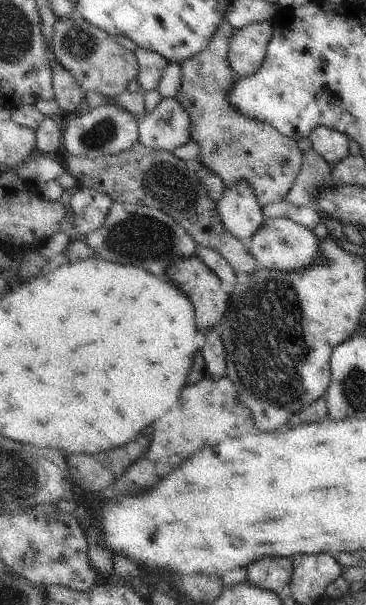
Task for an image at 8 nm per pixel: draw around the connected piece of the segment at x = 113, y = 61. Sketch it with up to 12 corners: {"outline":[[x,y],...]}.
{"outline":[[84,16],[59,19],[58,62],[109,98],[139,80],[136,51]]}

